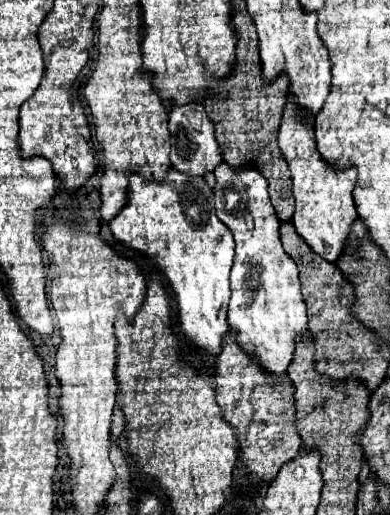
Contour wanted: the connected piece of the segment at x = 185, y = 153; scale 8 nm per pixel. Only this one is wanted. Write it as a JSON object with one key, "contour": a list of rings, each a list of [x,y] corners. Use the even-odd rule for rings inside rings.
{"contour":[[[185,104],[171,108],[169,114],[169,132],[171,132],[171,164],[179,172],[187,172],[189,176],[205,176],[213,172],[221,164],[219,144],[213,134],[213,124],[203,108],[203,104]]]}

